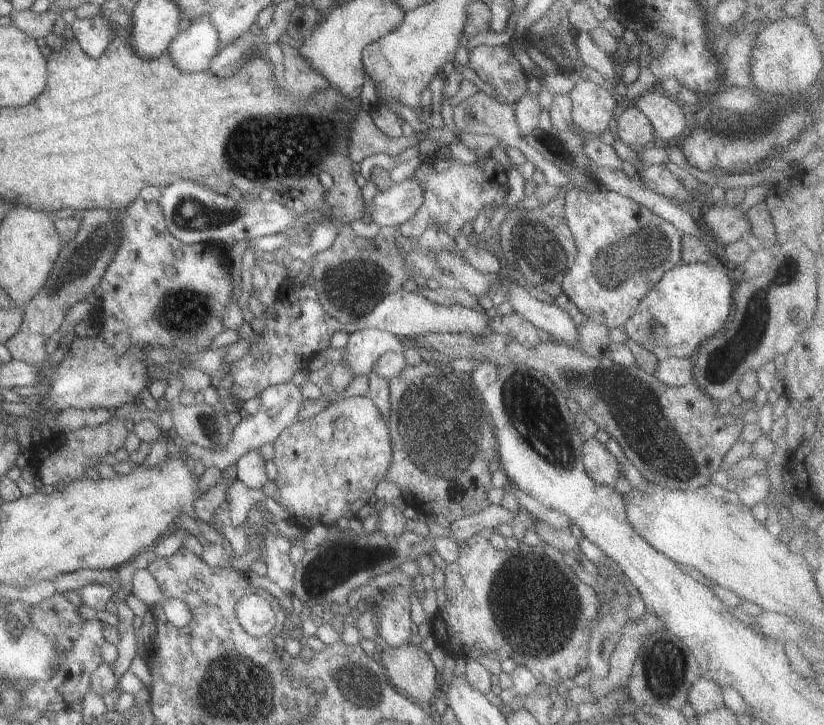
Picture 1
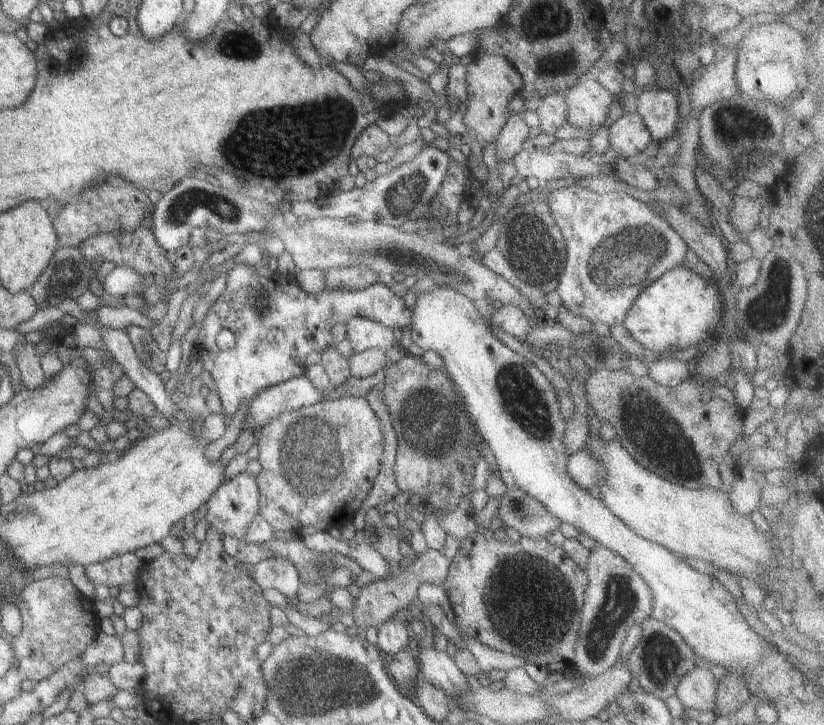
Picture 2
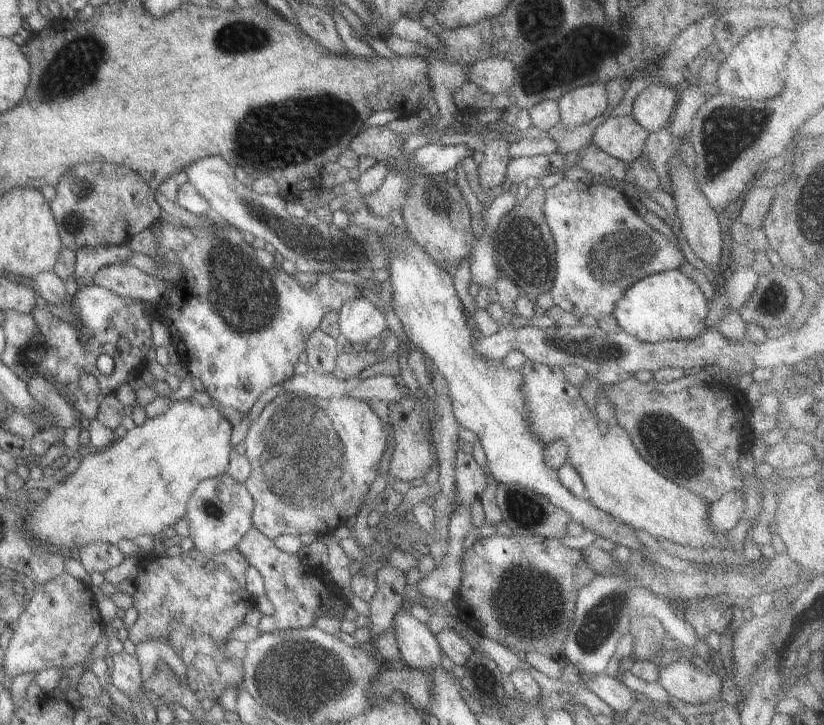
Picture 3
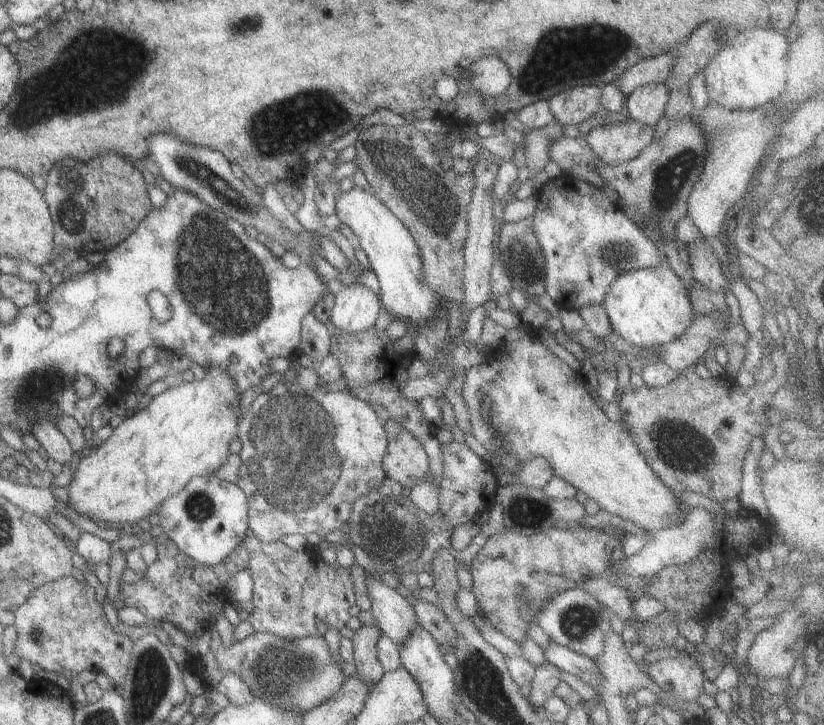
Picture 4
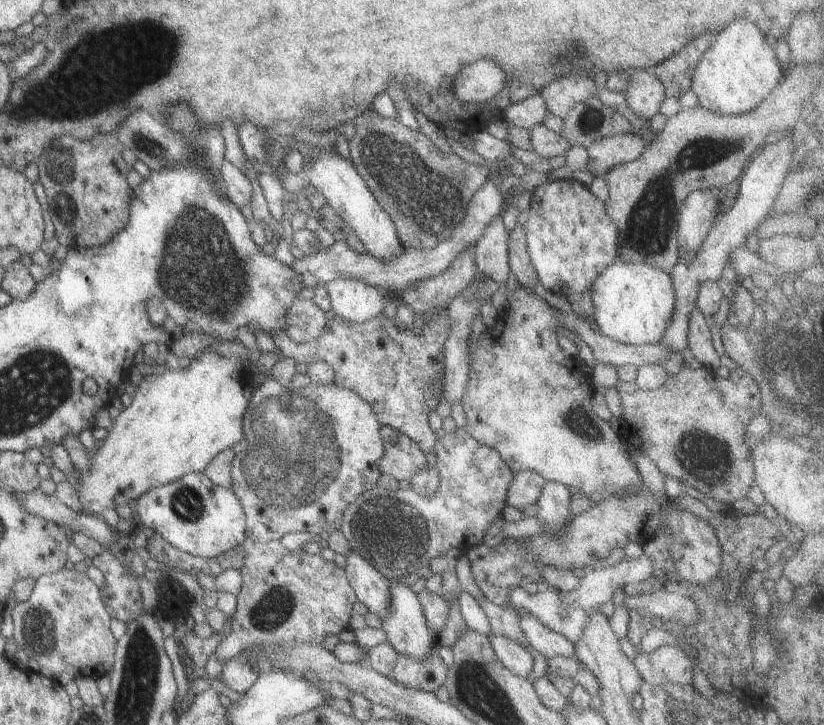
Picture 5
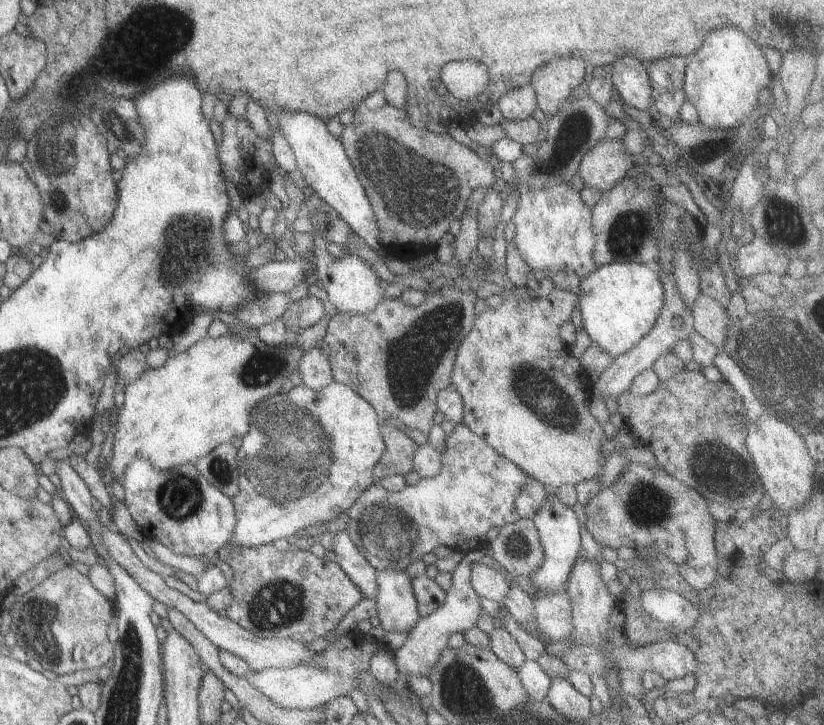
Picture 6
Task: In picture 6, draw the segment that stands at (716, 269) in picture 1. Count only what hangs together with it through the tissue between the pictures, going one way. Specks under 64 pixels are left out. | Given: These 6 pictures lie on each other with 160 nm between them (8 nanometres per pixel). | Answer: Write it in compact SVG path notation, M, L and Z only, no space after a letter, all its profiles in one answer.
M629 261L597 266L593 272L580 279L576 295L576 308L579 310L583 330L589 336L591 345L599 347L606 355L615 358L627 352L651 330L663 304L664 290L659 275L651 265Z

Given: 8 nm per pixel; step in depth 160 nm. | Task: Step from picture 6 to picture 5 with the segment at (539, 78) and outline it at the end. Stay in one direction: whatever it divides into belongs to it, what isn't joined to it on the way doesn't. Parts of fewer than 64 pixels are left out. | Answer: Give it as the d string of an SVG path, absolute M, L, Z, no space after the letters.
M567 74L553 78L538 94L543 98L548 113L563 118L577 102L587 100L593 90L596 90L596 86L592 76Z

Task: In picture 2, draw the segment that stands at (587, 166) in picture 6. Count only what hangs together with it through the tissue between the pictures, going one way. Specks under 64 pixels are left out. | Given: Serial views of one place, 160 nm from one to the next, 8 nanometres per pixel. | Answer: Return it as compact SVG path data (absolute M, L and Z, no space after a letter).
M631 108L609 125L607 133L609 147L624 159L641 152L652 141L643 119Z

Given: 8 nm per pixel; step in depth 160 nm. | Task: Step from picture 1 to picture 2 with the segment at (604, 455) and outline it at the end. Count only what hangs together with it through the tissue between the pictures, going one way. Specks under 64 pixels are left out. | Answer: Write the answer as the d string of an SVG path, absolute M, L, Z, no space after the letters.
M579 450L568 456L565 462L565 472L581 490L586 491L597 482L601 482L605 476L601 462L591 458L585 450Z

